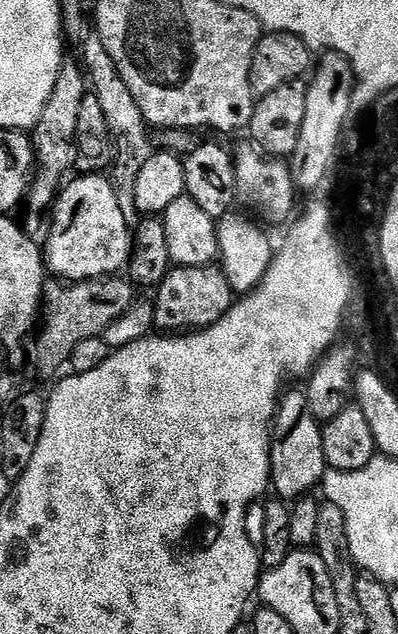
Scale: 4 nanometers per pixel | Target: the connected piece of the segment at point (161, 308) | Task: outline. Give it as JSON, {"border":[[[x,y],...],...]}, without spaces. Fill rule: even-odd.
{"border":[[[206,264],[203,268],[172,266],[154,296],[155,328],[163,334],[186,334],[208,328],[221,319],[233,303],[229,280],[215,264]]]}

